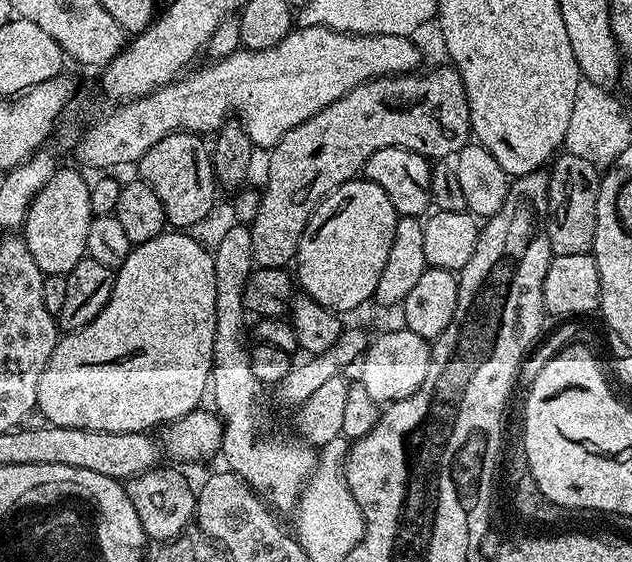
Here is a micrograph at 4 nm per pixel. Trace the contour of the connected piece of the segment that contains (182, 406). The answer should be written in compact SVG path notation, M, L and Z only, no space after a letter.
M162 231L155 239L147 239L142 245L133 245L130 248L129 254L125 256L125 261L115 270L113 279L113 290L111 291L111 299L107 299L107 303L103 307L103 311L99 311L99 315L95 315L95 319L91 319L91 323L87 323L82 329L74 329L66 332L64 336L58 340L55 351L51 355L51 359L47 363L47 367L43 371L43 379L39 379L39 395L37 396L37 409L42 413L44 420L51 425L58 425L59 427L79 427L87 431L111 431L112 433L149 433L156 430L158 427L170 425L172 421L177 421L183 415L187 415L191 411L195 411L202 404L201 401L206 400L207 390L211 385L211 374L213 372L213 348L215 347L215 263L213 262L212 252L205 246L201 245L185 231Z

